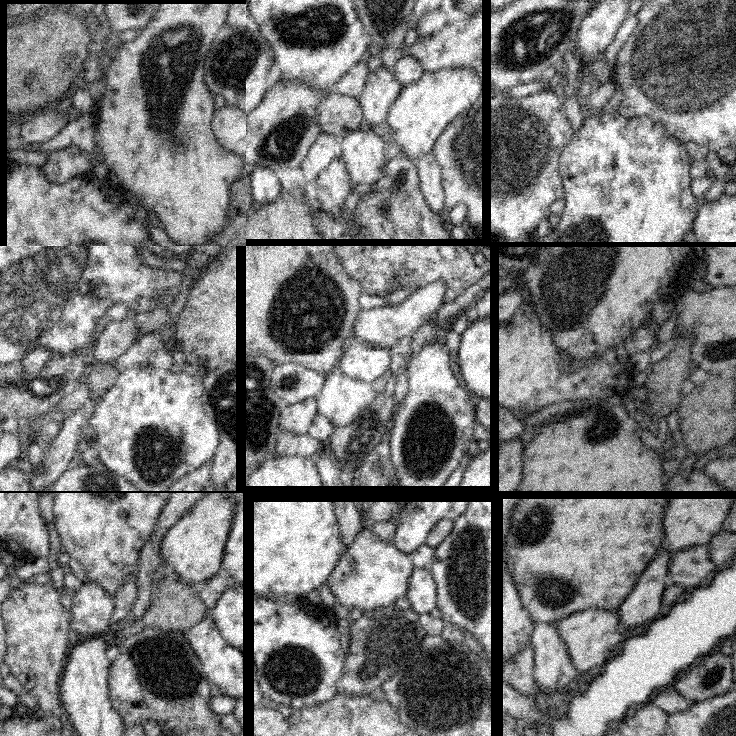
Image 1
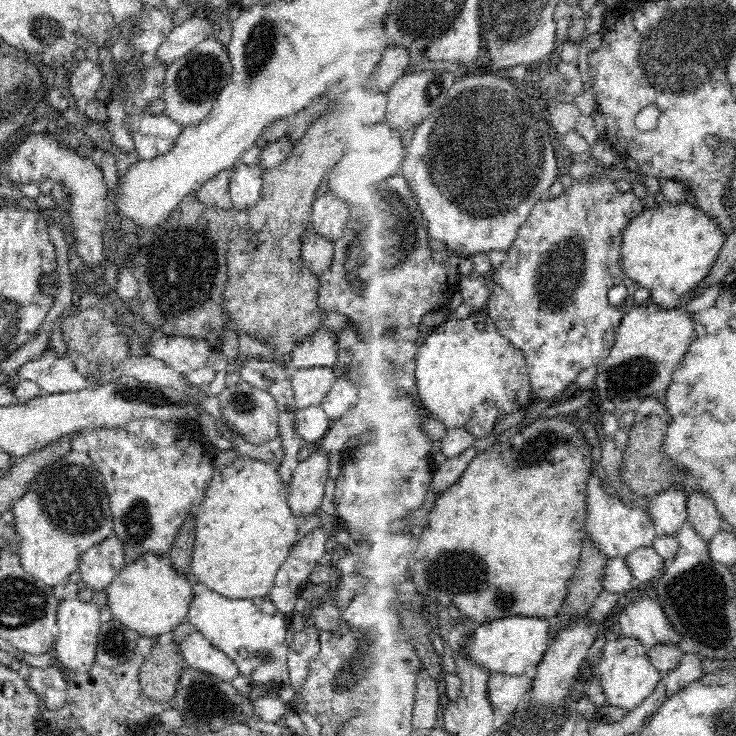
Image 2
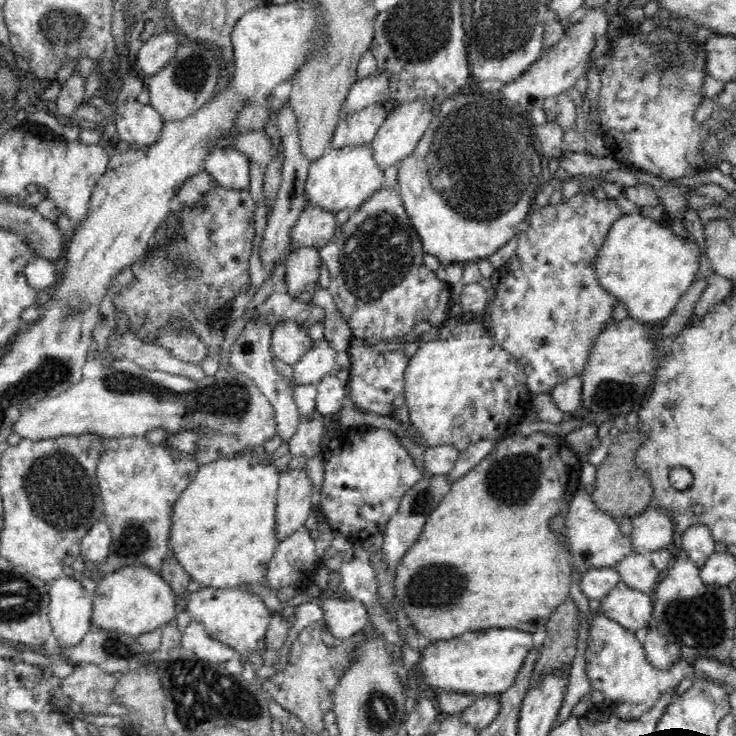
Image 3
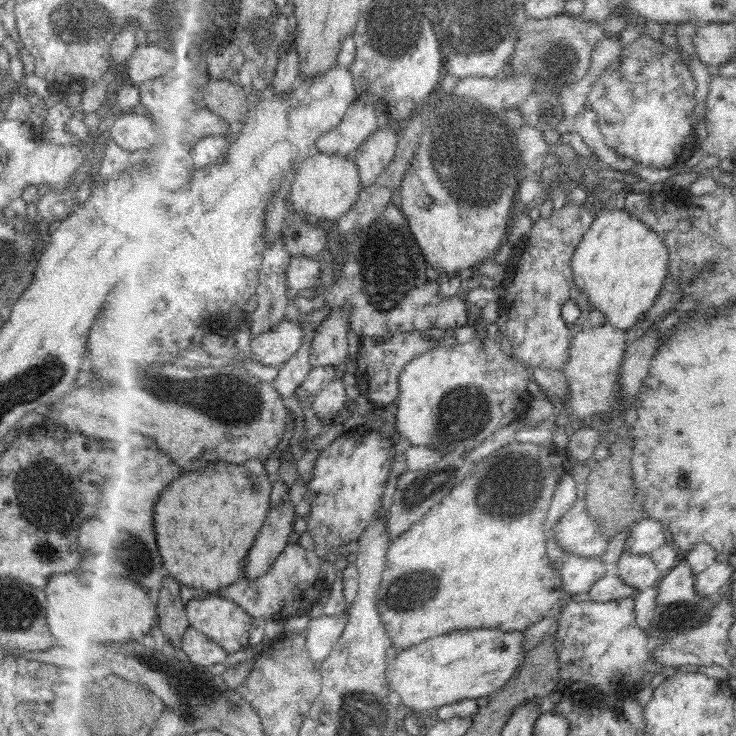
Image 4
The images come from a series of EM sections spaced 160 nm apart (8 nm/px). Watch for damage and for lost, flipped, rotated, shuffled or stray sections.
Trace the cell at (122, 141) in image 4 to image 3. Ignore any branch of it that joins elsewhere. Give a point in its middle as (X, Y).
(138, 123)

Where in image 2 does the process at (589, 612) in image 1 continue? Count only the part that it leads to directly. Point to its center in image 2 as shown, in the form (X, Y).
(510, 645)

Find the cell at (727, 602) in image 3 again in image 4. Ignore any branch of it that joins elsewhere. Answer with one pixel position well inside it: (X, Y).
(680, 610)

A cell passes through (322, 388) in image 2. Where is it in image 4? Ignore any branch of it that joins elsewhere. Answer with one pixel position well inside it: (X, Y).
(330, 350)

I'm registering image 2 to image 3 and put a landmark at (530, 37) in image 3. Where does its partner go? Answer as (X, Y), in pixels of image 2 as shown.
(529, 29)

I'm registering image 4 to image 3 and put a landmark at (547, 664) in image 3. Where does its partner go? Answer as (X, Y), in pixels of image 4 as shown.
(542, 659)

